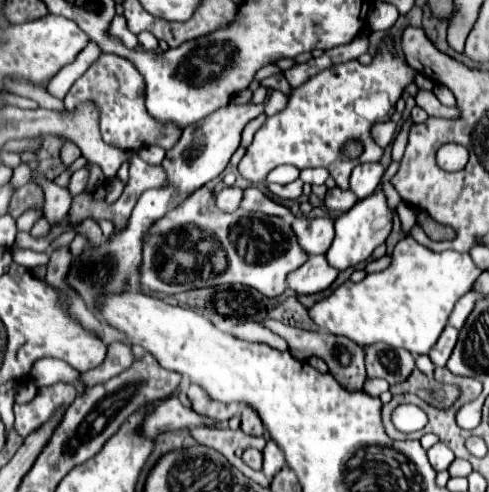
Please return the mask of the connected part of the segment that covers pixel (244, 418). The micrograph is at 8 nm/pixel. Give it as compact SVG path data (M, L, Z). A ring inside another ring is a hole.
M243 405L243 409L241 409L241 429L247 435L263 435L265 433L263 421L259 421L259 415L255 415L255 411L249 405Z

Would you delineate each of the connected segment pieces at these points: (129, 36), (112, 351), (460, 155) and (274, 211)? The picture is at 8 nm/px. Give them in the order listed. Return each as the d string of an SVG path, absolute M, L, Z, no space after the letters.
M115 15L113 17L113 23L109 25L109 33L111 37L123 41L123 45L127 45L129 49L135 49L137 47L137 35L133 35L127 25L125 25L125 19L121 15Z
M115 341L115 343L107 345L107 357L105 357L103 365L99 365L97 369L91 369L91 371L83 373L81 377L83 377L83 381L85 381L87 387L93 387L93 385L105 383L111 377L119 375L121 371L129 369L133 365L133 361L135 361L133 349L129 345L125 345L125 343Z
M443 145L437 151L437 163L445 171L461 171L467 165L469 151L463 145Z
M257 187L245 189L245 197L243 197L243 201L241 201L241 209L261 211L261 213L265 213L265 215L277 215L277 217L291 217L291 211L289 211L285 205L273 201L271 197L267 197L267 195L265 195L261 189L257 189Z

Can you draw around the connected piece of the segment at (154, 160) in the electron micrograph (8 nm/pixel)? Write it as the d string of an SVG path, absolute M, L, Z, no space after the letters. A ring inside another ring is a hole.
M153 145L153 147L145 147L145 149L139 149L139 157L141 157L143 161L151 163L151 165L159 165L159 163L163 161L163 157L165 157L165 151L163 151L161 147Z

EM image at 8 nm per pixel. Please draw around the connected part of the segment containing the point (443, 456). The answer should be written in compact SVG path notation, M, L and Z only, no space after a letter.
M445 443L433 445L433 447L427 451L427 457L429 457L429 463L431 463L431 467L433 467L435 471L445 471L445 469L453 463L453 459L455 459L453 451L451 451Z

